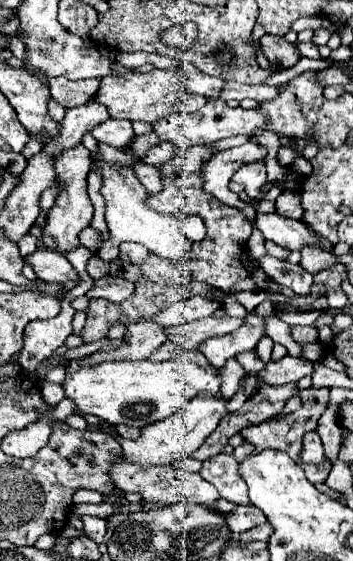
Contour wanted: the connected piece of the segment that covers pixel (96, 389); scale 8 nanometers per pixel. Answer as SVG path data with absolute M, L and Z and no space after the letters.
M123 360L83 366L77 372L67 374L61 386L65 390L65 398L75 402L79 414L95 414L113 426L127 424L133 428L145 428L147 424L165 420L179 412L187 400L195 398L195 394L203 390L213 394L219 392L221 378L217 370L205 370L193 362L183 360Z

